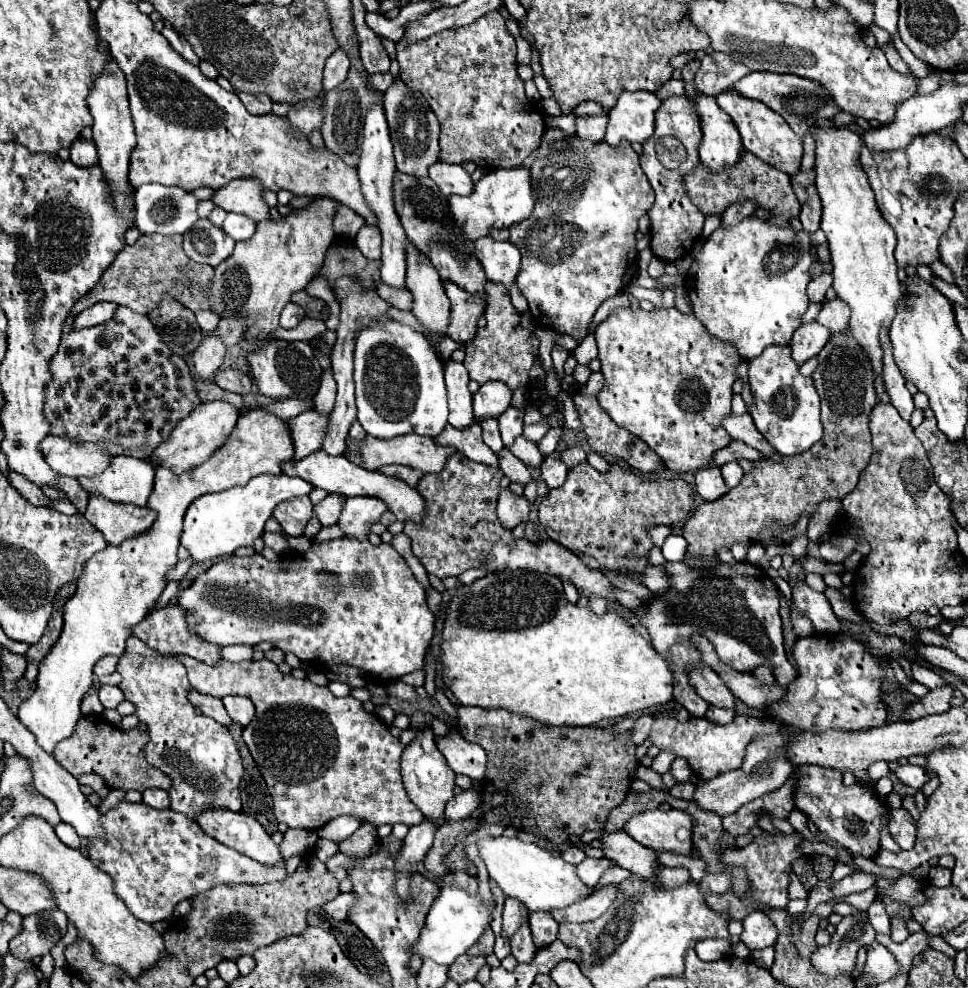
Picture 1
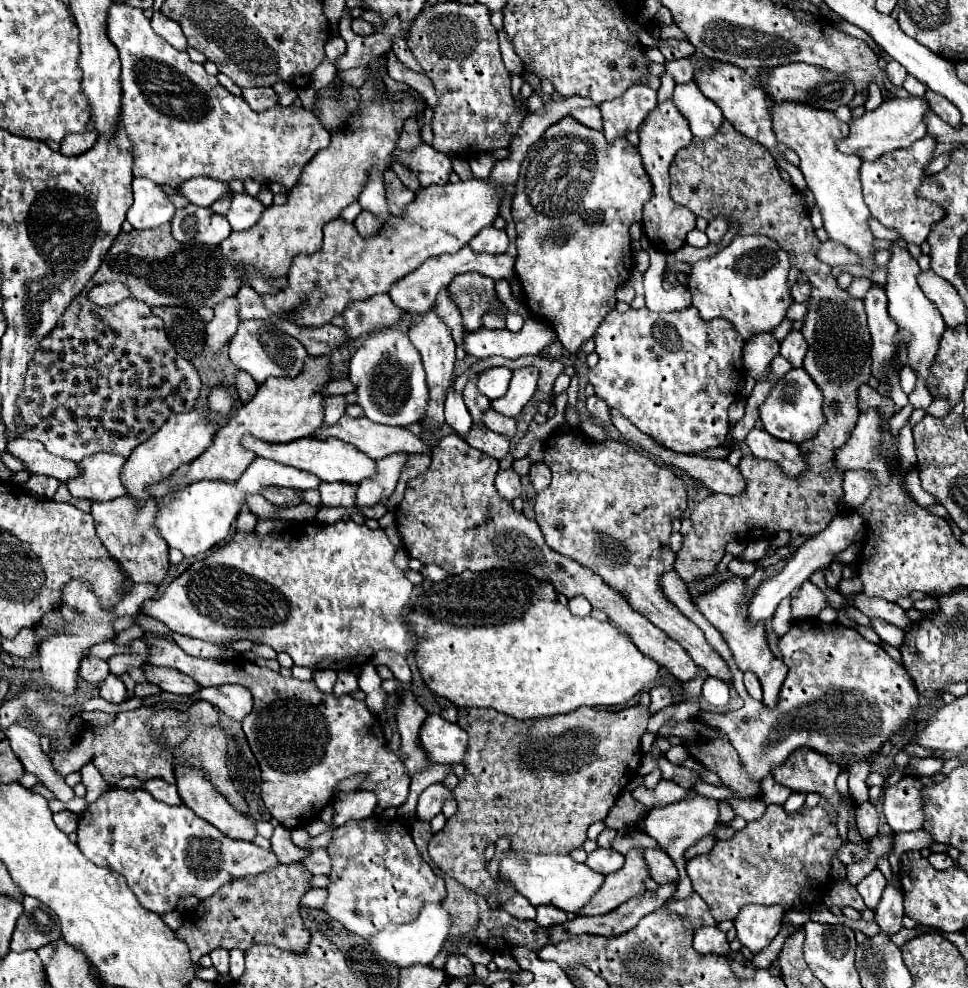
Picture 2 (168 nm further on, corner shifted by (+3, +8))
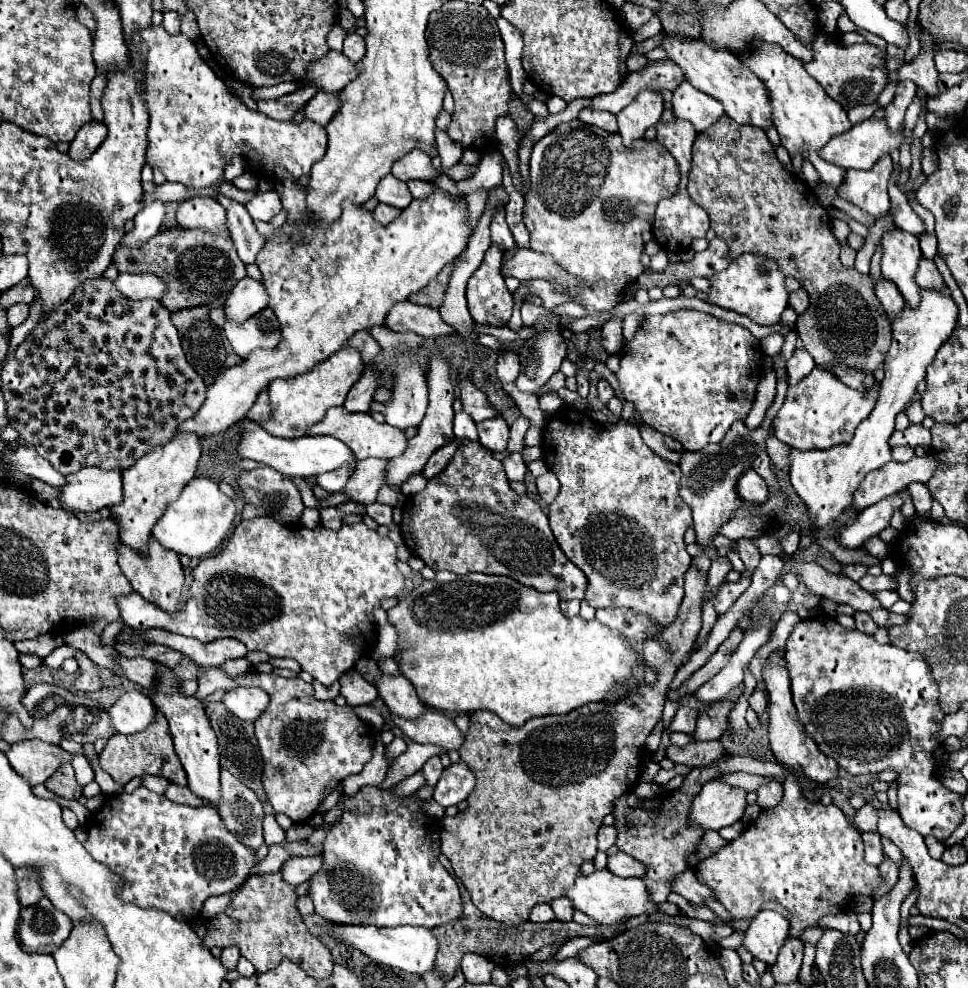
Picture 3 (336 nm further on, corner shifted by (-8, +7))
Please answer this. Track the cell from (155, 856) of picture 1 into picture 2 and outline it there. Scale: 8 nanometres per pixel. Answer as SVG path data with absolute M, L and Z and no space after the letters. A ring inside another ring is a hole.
M118 787L108 789L82 813L76 833L78 833L76 843L80 851L92 863L124 875L128 881L128 887L134 891L142 907L158 915L174 911L176 903L182 897L194 895L196 899L206 899L228 881L248 877L248 875L258 875L278 865L278 859L272 851L262 849L248 841L230 839L208 821L196 817L196 813L190 807L160 803L158 799L152 799L152 795L148 795L148 791L144 789L134 789L134 791L118 789Z

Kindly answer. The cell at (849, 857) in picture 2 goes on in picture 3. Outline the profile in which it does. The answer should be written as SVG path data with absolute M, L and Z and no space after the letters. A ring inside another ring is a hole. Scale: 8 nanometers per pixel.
M877 832L873 834L863 834L863 844L865 844L865 862L877 866L879 862L883 862L885 852L881 846L881 836Z

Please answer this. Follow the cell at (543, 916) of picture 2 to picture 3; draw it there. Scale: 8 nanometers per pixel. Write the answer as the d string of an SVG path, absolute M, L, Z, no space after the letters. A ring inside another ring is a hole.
M565 896L555 898L555 900L551 902L551 908L553 908L557 920L563 920L563 922L571 922L571 920L573 920L573 908L571 908L571 902L569 902Z

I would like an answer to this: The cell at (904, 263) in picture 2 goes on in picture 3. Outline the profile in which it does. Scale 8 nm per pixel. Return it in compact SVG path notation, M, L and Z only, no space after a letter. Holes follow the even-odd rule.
M897 228L893 232L883 234L881 244L883 244L883 258L881 258L883 276L899 288L907 306L917 308L921 302L921 290L919 284L915 282L915 274L919 268L919 260L923 258L919 252L919 238Z

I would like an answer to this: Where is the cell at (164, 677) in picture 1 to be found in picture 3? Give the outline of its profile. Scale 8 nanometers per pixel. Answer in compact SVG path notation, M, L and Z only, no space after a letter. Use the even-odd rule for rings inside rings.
M221 770L221 808L219 816L223 818L229 832L233 832L249 848L259 848L263 840L263 808L253 790L249 790L239 778L231 772Z

